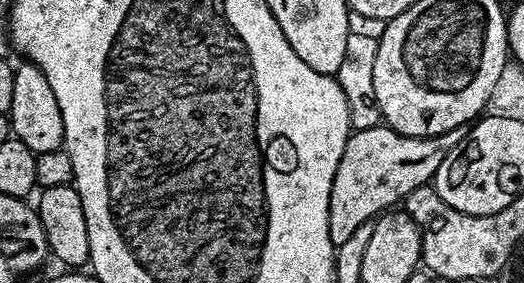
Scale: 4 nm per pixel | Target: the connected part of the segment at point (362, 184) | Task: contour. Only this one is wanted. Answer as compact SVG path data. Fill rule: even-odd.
M384 124L366 130L353 130L343 148L343 156L339 160L339 168L335 172L335 180L331 184L329 231L334 247L343 245L354 234L355 228L359 228L359 224L373 222L390 208L396 207L408 194L415 192L415 188L430 185L434 176L437 175L439 164L443 164L443 160L447 160L447 152L451 152L451 148L455 148L455 144L463 141L468 134L469 126L451 128L451 132L440 134L434 138L403 136Z

